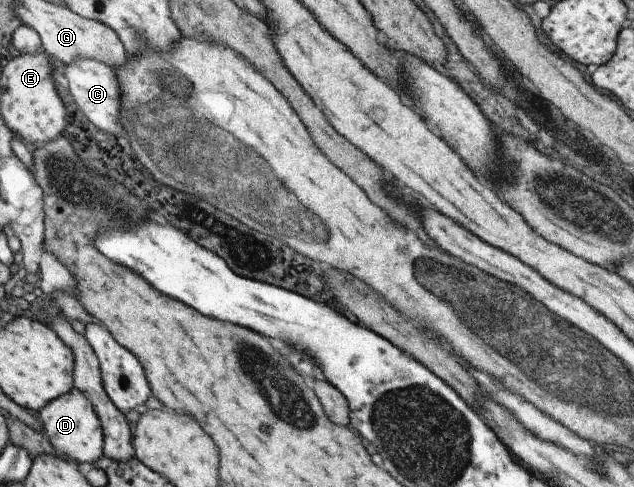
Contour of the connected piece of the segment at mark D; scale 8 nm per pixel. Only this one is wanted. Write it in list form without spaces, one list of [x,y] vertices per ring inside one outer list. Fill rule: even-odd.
[[[72,387],[68,393],[47,403],[38,413],[42,431],[58,454],[78,463],[96,463],[103,455],[104,433],[100,417],[82,391]]]

